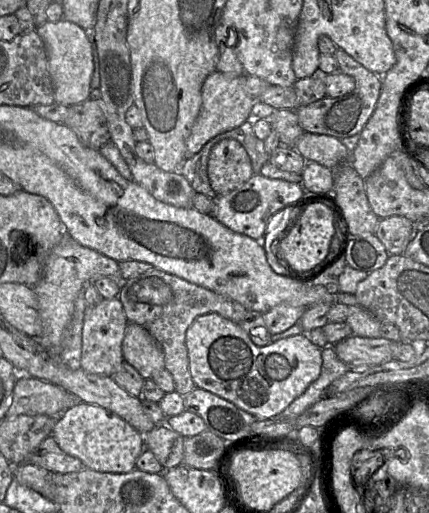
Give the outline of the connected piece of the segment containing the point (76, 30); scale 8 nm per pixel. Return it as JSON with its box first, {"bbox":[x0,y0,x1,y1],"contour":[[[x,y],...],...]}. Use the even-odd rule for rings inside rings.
{"bbox":[36,18,94,107],"contour":[[[64,18],[55,22],[46,21],[36,28],[36,32],[46,48],[55,103],[70,107],[88,100],[94,71],[93,43],[90,33]]]}

